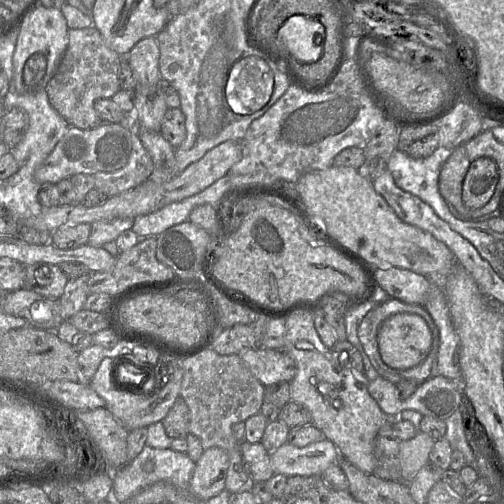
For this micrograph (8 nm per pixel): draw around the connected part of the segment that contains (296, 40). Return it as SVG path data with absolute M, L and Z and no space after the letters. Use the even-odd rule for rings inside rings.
M294 15L284 21L278 34L286 56L306 64L314 63L320 58L325 28L319 21Z

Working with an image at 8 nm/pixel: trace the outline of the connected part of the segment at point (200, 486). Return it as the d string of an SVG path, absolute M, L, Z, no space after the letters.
M218 447L204 450L195 463L187 494L208 500L225 490L226 474L229 467L227 452Z

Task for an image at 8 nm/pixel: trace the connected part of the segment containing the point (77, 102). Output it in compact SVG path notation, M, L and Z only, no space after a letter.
M94 26L68 30L67 48L48 81L45 92L52 107L70 127L87 130L102 123L94 104L99 99L112 98L121 89L119 69L123 59L106 45L101 33Z

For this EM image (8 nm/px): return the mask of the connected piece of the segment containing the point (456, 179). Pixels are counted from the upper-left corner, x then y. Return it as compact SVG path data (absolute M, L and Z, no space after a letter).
M459 147L446 154L439 173L439 192L449 205L451 212L461 220L475 220L478 217L497 212L502 192L494 192L493 200L488 205L478 209L470 209L464 204L462 184L472 162L468 159L466 151L459 151Z

